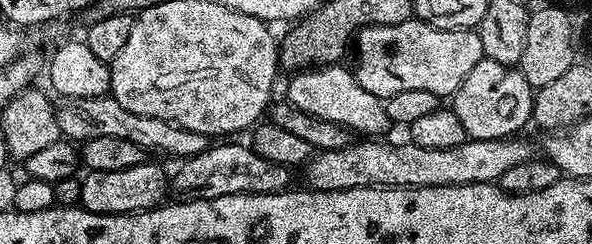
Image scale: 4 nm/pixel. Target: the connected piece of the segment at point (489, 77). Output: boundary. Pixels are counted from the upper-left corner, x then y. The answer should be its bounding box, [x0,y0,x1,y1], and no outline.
[452,56,535,138]

